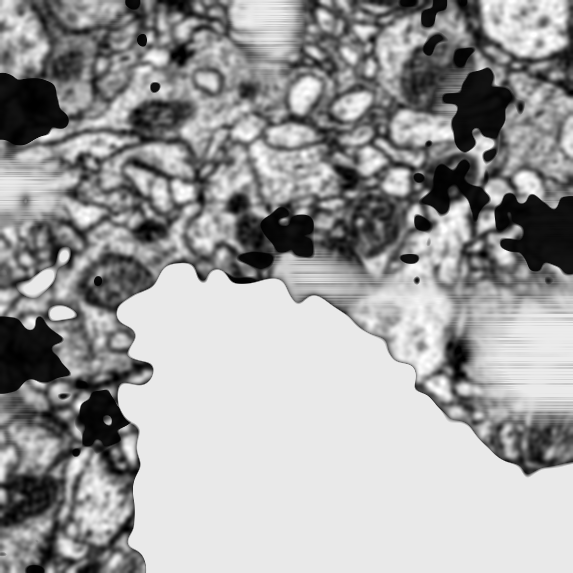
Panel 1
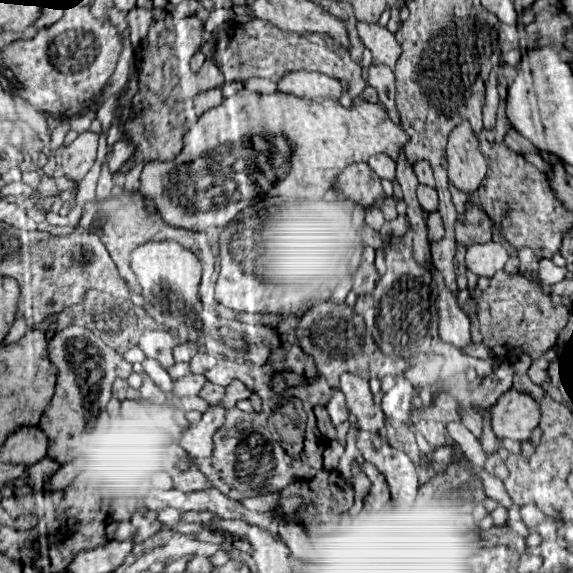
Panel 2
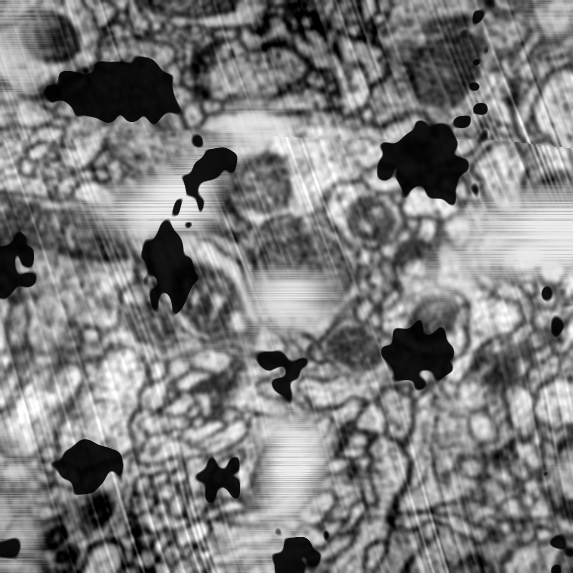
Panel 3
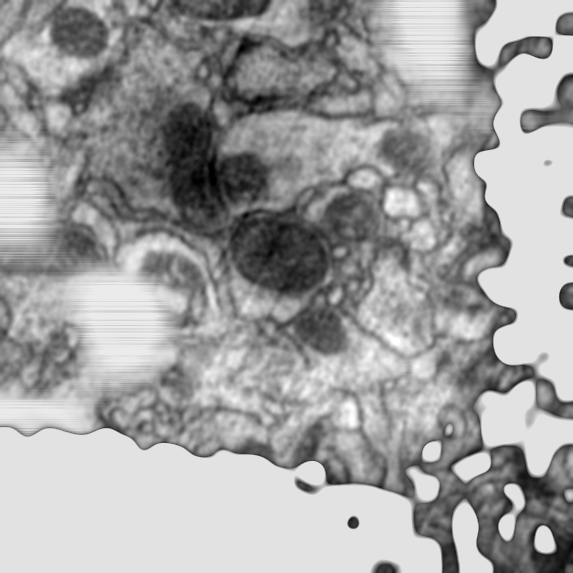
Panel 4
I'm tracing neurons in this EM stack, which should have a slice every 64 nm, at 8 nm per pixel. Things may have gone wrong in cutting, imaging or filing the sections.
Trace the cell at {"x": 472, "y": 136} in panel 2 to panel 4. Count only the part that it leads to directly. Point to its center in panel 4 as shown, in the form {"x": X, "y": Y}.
{"x": 466, "y": 172}

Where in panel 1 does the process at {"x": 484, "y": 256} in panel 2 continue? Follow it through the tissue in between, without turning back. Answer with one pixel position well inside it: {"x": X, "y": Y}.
{"x": 352, "y": 105}

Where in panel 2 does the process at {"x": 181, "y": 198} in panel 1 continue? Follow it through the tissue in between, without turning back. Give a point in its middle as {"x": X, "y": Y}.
{"x": 339, "y": 413}

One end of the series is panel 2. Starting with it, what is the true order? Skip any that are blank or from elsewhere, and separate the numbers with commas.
2, 3, 4, 1

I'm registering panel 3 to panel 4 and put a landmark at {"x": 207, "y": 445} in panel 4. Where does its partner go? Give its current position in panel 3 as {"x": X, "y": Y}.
{"x": 237, "y": 446}

